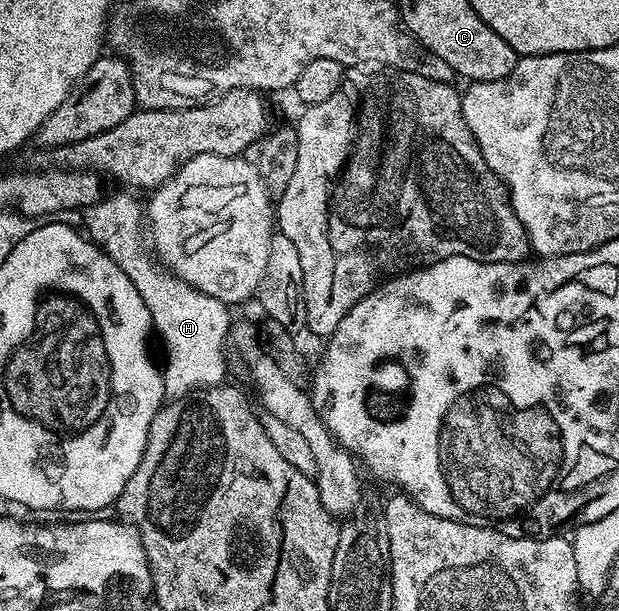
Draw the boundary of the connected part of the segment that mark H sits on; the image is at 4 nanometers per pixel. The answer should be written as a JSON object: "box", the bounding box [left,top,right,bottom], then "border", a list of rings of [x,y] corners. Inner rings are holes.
{"box":[84,194,231,400],"border":[[[106,194],[98,203],[84,208],[85,227],[88,238],[97,246],[102,247],[131,277],[131,285],[139,289],[139,297],[143,297],[143,305],[147,305],[147,313],[151,313],[154,332],[161,334],[161,343],[165,346],[165,363],[163,359],[163,374],[165,377],[165,394],[170,400],[184,400],[186,395],[202,387],[215,387],[226,382],[225,379],[225,351],[229,338],[231,318],[230,308],[223,301],[203,293],[174,275],[164,263],[155,258],[150,244],[147,242],[147,215],[143,210],[143,203],[132,199],[129,195]]]}

